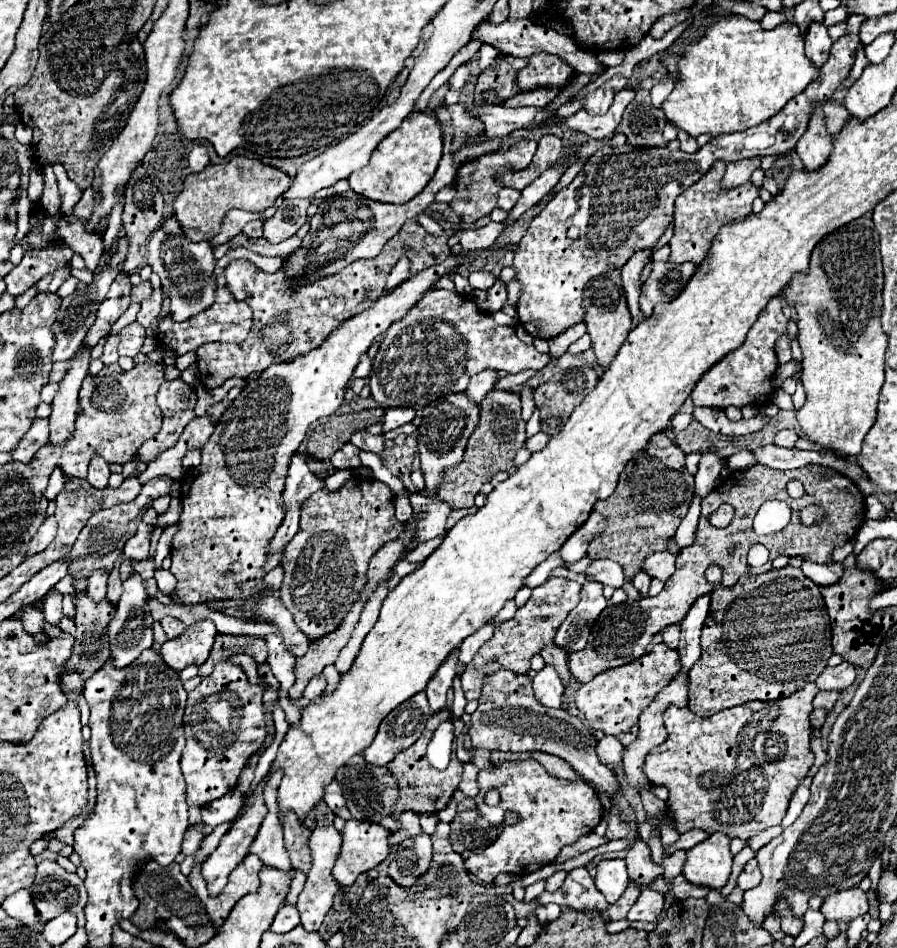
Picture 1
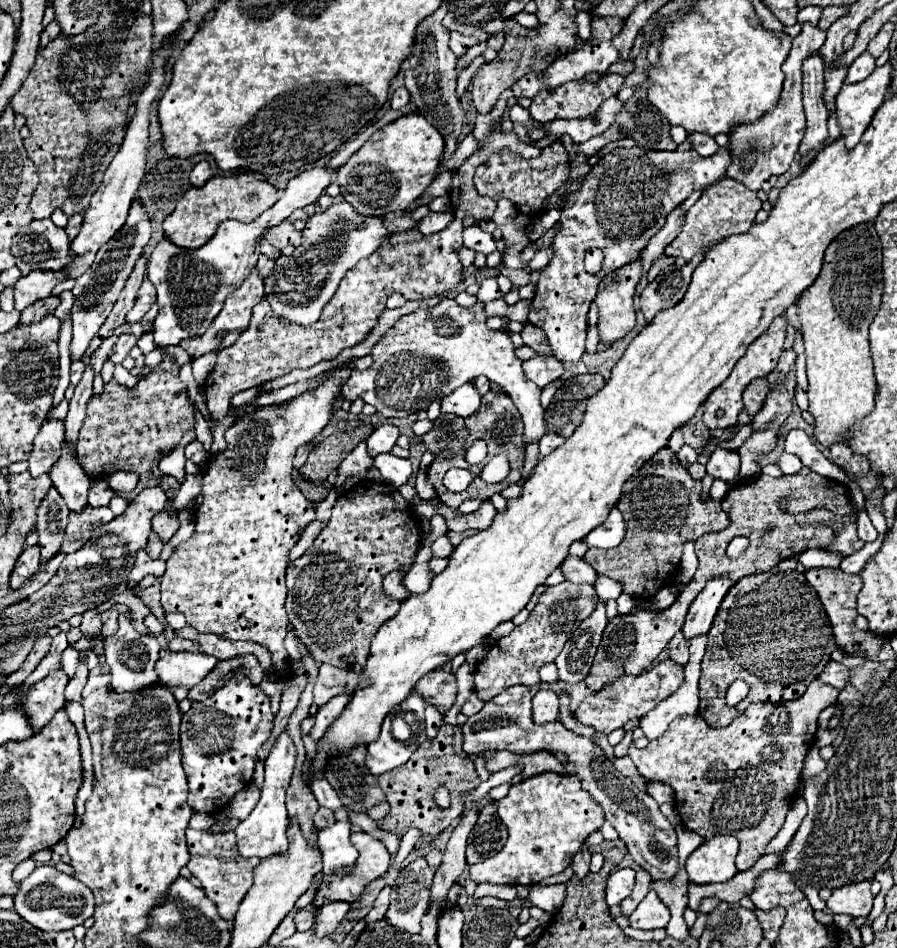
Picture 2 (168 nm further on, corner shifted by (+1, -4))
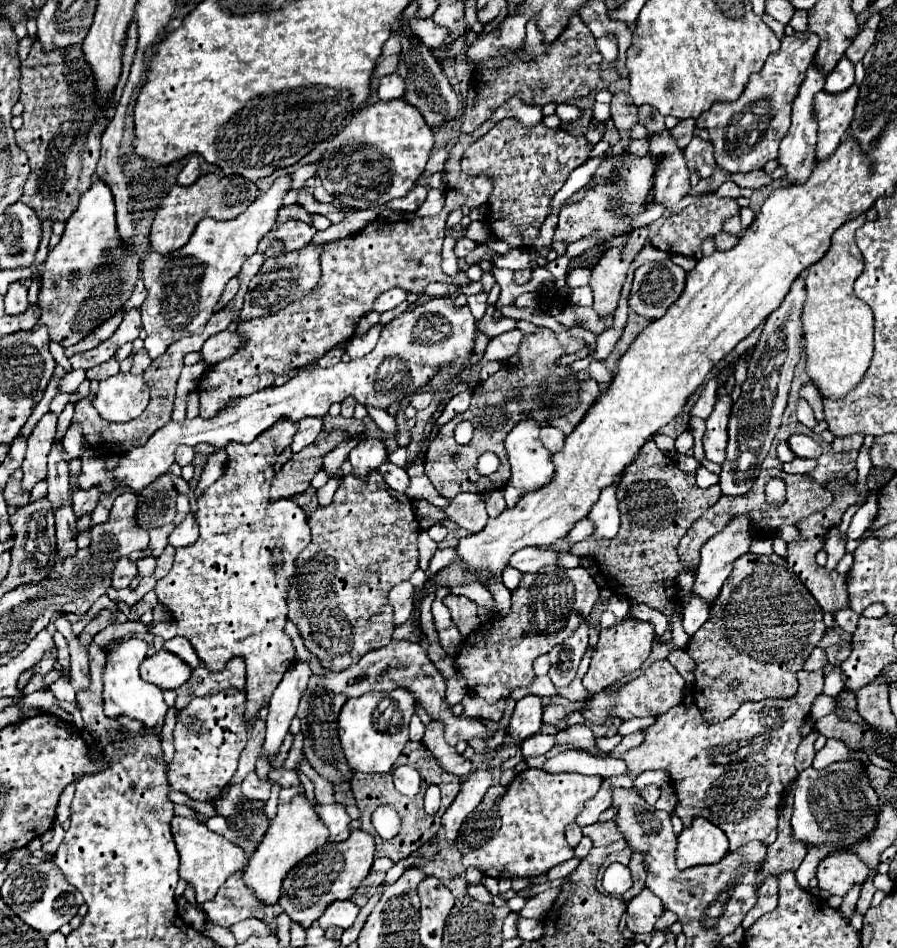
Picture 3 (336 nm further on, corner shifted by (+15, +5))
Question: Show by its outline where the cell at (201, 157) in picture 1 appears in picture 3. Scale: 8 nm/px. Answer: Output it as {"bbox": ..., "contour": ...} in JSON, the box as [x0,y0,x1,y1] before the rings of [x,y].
{"bbox":[177,157,201,187],"contour":[[[191,157],[191,159],[189,159],[189,163],[183,167],[183,171],[179,173],[177,183],[179,183],[179,185],[185,185],[185,187],[189,187],[189,185],[193,185],[199,177],[201,177],[199,161],[197,161],[197,157]]]}

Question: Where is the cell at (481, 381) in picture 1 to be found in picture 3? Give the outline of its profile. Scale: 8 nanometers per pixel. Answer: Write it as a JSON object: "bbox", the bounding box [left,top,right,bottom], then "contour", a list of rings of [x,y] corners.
{"bbox":[411,391,433,411],"contour":[[[429,391],[415,393],[413,399],[411,399],[411,407],[415,407],[417,411],[421,411],[421,409],[425,409],[431,403],[431,397],[433,397],[433,393],[429,393]]]}

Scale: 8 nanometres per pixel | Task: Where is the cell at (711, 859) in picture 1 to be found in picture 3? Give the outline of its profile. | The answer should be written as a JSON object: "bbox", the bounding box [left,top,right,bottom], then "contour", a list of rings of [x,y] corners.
{"bbox":[675,817,729,869],"contour":[[[697,817],[677,837],[675,859],[679,869],[689,869],[695,865],[719,863],[727,851],[729,851],[727,835],[711,821]]]}

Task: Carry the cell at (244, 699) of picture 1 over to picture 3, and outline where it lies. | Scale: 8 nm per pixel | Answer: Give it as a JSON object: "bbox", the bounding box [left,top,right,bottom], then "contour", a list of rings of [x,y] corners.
{"bbox":[167,691,249,801],"contour":[[[221,691],[221,695],[207,695],[205,699],[193,699],[185,711],[179,711],[177,725],[173,731],[175,737],[175,759],[169,767],[167,779],[169,785],[195,801],[213,801],[225,785],[229,785],[233,773],[237,771],[237,761],[247,743],[249,723],[245,723],[245,693],[241,691]]]}

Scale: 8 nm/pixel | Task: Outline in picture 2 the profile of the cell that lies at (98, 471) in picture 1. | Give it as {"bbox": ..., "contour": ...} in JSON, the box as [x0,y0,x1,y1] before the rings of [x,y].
{"bbox":[89,480,113,506],"contour":[[[97,480],[93,482],[91,490],[89,490],[89,504],[91,506],[107,506],[109,500],[113,498],[113,490],[109,488],[109,484],[105,480]]]}

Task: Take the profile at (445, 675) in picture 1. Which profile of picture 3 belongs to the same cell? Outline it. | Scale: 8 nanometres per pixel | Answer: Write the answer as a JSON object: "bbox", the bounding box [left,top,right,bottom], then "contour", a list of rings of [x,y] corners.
{"bbox":[409,715,425,741],"contour":[[[413,715],[411,725],[409,725],[409,739],[411,741],[421,741],[423,739],[423,733],[425,733],[425,725],[419,721],[417,715]]]}

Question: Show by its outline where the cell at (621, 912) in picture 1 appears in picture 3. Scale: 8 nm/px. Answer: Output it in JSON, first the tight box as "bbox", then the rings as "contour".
{"bbox":[623,851,647,903],"contour":[[[635,851],[633,857],[631,857],[631,863],[629,863],[629,869],[631,869],[631,875],[633,875],[633,887],[623,895],[623,901],[629,903],[633,897],[639,895],[639,891],[645,889],[645,877],[647,877],[647,871],[643,867],[643,853]]]}

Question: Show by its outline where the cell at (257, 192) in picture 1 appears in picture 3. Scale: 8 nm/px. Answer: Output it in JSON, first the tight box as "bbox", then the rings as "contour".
{"bbox":[151,173,259,255],"contour":[[[209,173],[203,175],[201,179],[197,179],[197,183],[193,183],[193,187],[181,187],[181,185],[173,185],[171,191],[167,193],[167,197],[163,199],[161,207],[157,209],[153,227],[151,227],[151,249],[161,253],[161,255],[169,255],[177,249],[181,249],[191,233],[195,231],[197,223],[203,217],[211,217],[211,219],[235,219],[237,215],[241,215],[259,195],[259,189],[253,181],[239,177],[239,175],[231,175],[231,177],[223,177],[217,179],[217,175]]]}

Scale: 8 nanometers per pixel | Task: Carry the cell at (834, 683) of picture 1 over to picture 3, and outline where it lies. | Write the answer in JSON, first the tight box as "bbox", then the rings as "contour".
{"bbox":[803,647,827,671],"contour":[[[815,647],[813,653],[807,657],[807,661],[803,663],[803,669],[805,671],[819,671],[819,669],[825,669],[825,667],[827,667],[825,651],[821,647]]]}

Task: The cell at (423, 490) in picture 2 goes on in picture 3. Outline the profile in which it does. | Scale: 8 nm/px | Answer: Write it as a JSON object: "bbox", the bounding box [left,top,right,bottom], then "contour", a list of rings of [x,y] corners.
{"bbox":[409,459,451,509],"contour":[[[417,459],[415,465],[409,467],[409,479],[411,479],[411,485],[409,485],[409,499],[417,501],[417,499],[425,499],[429,503],[433,503],[435,507],[439,509],[445,509],[451,501],[449,499],[443,499],[437,489],[433,487],[433,483],[427,479],[425,471],[423,471],[423,459]]]}

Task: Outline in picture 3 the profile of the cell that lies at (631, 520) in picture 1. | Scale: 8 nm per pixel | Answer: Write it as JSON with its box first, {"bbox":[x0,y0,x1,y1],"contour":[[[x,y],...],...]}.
{"bbox":[571,441,721,643],"contour":[[[647,441],[637,459],[625,467],[621,479],[617,481],[617,499],[621,509],[621,527],[613,539],[595,539],[587,537],[583,543],[575,543],[571,553],[577,557],[591,557],[595,559],[599,571],[603,573],[605,581],[615,595],[629,599],[631,605],[647,605],[651,609],[661,611],[669,619],[667,631],[657,637],[659,643],[669,643],[671,635],[671,617],[681,607],[677,605],[677,583],[679,573],[687,571],[687,565],[677,555],[677,545],[681,535],[693,525],[693,521],[713,507],[721,497],[721,487],[713,485],[709,489],[701,489],[695,483],[695,475],[677,469],[675,461],[663,455],[655,441]]]}

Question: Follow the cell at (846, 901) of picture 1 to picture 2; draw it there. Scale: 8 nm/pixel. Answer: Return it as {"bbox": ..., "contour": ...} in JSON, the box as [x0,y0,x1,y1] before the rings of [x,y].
{"bbox":[827,882,873,916],"contour":[[[857,882],[849,886],[841,886],[833,890],[831,898],[827,900],[827,908],[833,914],[847,914],[847,916],[867,916],[873,906],[873,894],[869,890],[869,882]]]}

